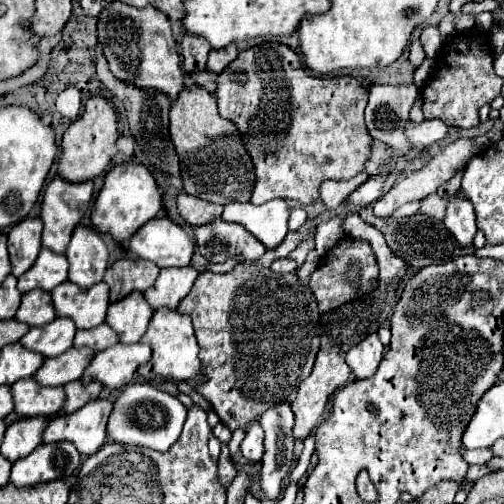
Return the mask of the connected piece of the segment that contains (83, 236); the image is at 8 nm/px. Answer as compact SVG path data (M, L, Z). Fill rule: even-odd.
M77 225L67 247L69 259L69 281L87 289L99 281L103 281L103 273L107 269L107 247L97 235L97 231Z

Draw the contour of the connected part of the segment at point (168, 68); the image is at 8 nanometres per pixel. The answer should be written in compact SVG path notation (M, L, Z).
M113 1L101 13L103 17L99 19L99 25L97 25L97 37L101 43L103 55L109 63L109 71L117 79L133 87L155 89L167 95L169 99L177 99L179 91L183 89L185 75L181 71L179 51L173 39L169 19L153 7L137 9L121 1Z

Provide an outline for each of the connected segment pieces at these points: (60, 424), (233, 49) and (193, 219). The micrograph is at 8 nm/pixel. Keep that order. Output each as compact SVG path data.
M107 399L89 401L85 407L67 417L55 417L43 433L43 443L71 441L81 455L93 455L107 439L107 421L113 403Z
M229 43L229 47L223 47L223 49L211 49L207 69L221 73L235 57L237 57L237 45L235 43Z
M181 193L177 197L177 207L179 207L179 215L191 225L191 227L199 227L199 225L207 225L213 219L221 217L223 207L221 205L213 205L209 201L203 201L199 197Z

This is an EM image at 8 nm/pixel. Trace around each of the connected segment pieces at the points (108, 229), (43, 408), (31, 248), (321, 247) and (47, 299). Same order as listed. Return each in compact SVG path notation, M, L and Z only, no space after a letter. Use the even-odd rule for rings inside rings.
M119 163L105 175L103 189L99 191L93 205L91 221L97 231L109 233L115 241L125 241L125 239L131 239L133 233L149 219L153 219L161 209L163 209L161 193L149 169L145 165Z
M33 377L19 379L11 385L15 411L21 417L35 417L35 415L53 415L65 403L63 387L43 387Z
M39 217L23 219L9 231L9 257L13 263L13 275L23 275L37 259L41 251L43 223Z
M341 217L341 219L331 219L331 221L319 225L319 229L317 229L317 233L315 233L315 249L317 249L319 255L329 253L329 251L345 237L343 227L341 227L343 221L345 221L345 217Z
M33 289L23 295L17 315L15 315L17 321L23 321L31 327L43 327L43 325L51 323L55 317L57 317L57 313L55 313L51 295L47 291L39 291L39 289Z

